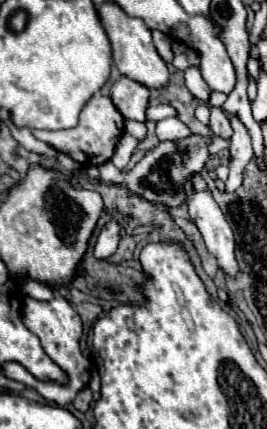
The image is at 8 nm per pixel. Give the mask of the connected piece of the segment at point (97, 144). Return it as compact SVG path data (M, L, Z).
M96 93L96 95L92 95L92 99L82 109L80 123L74 129L62 129L62 131L38 131L38 129L34 129L32 133L36 139L52 145L56 151L70 155L82 167L90 167L90 165L98 167L98 165L108 161L108 155L114 155L114 149L116 149L116 145L124 133L122 123L124 123L124 117L116 109L112 99Z

